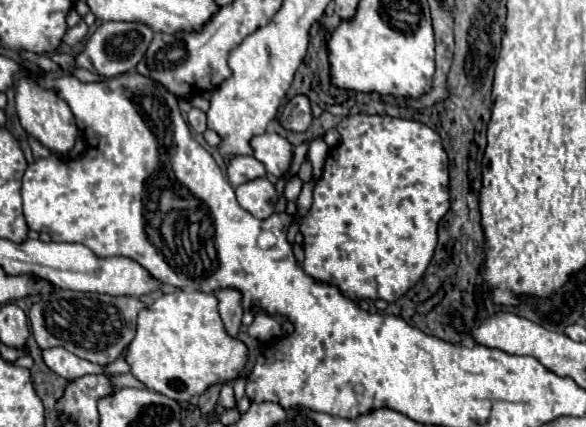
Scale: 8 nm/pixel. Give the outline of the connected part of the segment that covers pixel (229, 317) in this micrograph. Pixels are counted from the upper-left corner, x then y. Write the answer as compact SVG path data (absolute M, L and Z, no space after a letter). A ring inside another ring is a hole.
M220 290L216 292L218 298L218 312L224 322L224 328L230 336L238 334L238 328L242 324L242 304L240 304L240 292L236 290Z

